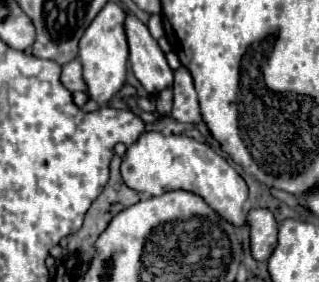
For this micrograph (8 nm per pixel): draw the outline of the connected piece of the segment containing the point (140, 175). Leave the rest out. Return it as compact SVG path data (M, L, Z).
M148 131L142 133L140 139L128 147L120 171L124 183L134 191L164 195L168 191L184 189L200 195L230 225L244 227L248 223L244 213L248 185L232 169L232 165L206 143L198 143L186 135L162 135L158 131Z

